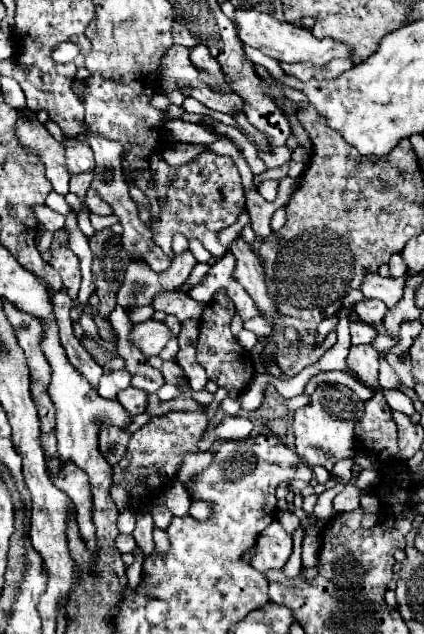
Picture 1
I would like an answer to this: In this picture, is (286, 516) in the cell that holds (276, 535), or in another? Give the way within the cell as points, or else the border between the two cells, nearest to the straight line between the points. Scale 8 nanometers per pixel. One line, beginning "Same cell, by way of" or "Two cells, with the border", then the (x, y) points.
Two cells, with the border (277, 519), (292, 538)

